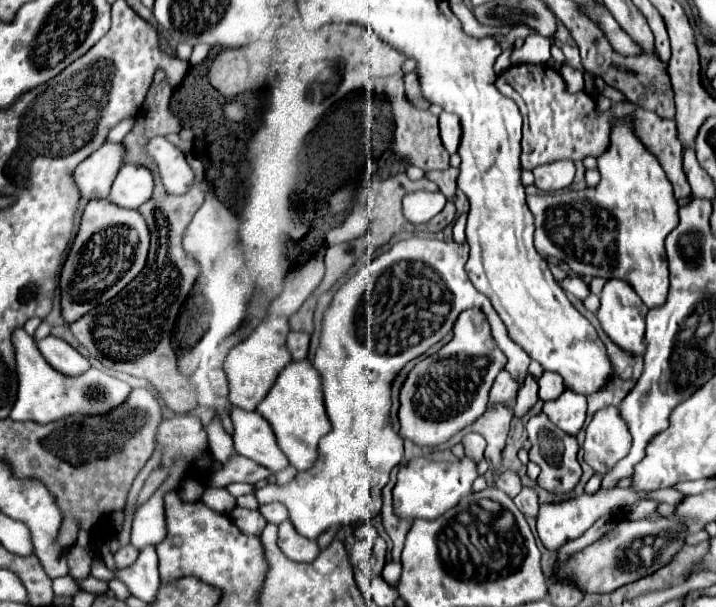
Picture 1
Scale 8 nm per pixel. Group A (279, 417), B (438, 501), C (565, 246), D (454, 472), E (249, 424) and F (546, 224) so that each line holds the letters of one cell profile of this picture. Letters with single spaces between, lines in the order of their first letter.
A
B D
C F
E

